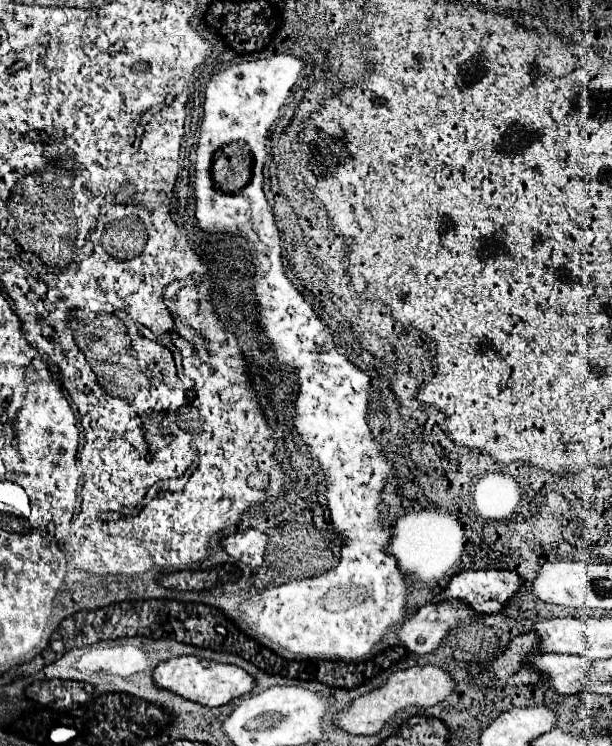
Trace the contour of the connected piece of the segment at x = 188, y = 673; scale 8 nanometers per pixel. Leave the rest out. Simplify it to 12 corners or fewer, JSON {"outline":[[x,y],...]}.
{"outline":[[177,656],[153,670],[161,688],[223,706],[257,686],[235,664]]}

